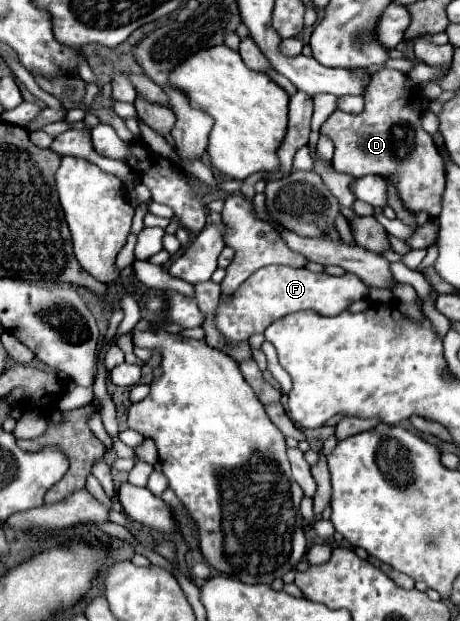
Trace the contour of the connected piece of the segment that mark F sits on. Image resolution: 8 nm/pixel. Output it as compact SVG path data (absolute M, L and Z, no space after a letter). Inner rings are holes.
M268 265L250 275L248 283L240 285L236 293L222 297L212 315L212 321L216 329L224 335L226 343L232 345L248 341L254 333L264 333L264 329L272 321L278 321L288 313L314 311L320 315L338 315L348 309L352 301L358 301L364 295L368 295L368 287L360 281L360 277L352 273L334 277L328 273L312 273L304 267L296 269L284 265Z

